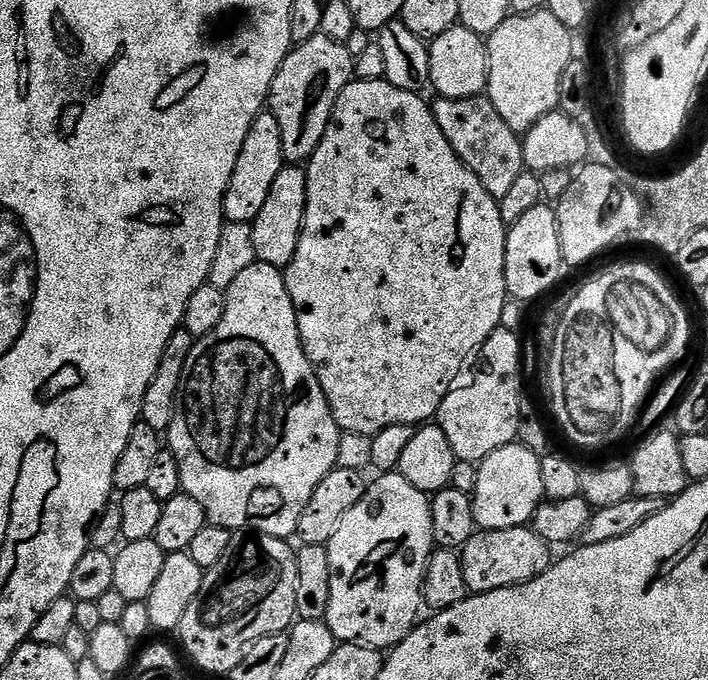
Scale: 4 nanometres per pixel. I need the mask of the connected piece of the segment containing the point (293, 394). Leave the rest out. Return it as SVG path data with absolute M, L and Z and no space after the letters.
M259 262L246 266L246 270L242 270L242 274L238 274L238 278L234 278L232 285L226 289L226 314L222 314L222 322L218 322L218 326L214 326L210 334L199 337L192 345L190 358L186 358L182 382L176 395L174 422L170 422L166 433L166 448L174 454L178 462L182 491L202 505L210 524L217 524L229 530L248 529L270 534L279 540L288 540L296 536L298 518L302 518L302 510L306 510L306 502L310 502L318 482L322 482L322 478L326 478L326 474L330 474L330 470L337 467L340 436L341 431L334 422L334 414L326 402L326 394L322 394L322 386L318 382L316 372L304 353L298 334L294 302L290 302L283 271Z

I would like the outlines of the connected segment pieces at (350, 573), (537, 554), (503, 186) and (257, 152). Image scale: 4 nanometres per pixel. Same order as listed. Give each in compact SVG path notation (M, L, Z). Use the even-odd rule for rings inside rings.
M399 471L386 472L367 485L364 497L342 518L334 538L326 546L330 554L330 606L327 621L337 641L345 644L368 644L391 650L401 644L421 619L424 603L424 576L436 548L434 518L429 493L410 486Z
M532 526L489 532L480 530L459 549L462 578L466 578L466 586L472 594L525 584L552 567L554 563L552 552L553 549Z
M487 95L475 96L469 100L437 99L432 104L432 113L446 134L446 142L454 146L454 154L476 175L478 182L497 201L509 192L514 181L524 173L524 146L521 137L506 126L502 114L494 110Z
M270 110L262 111L254 118L250 132L246 134L246 142L242 142L242 154L238 154L238 162L234 162L234 174L230 174L230 182L224 195L225 221L229 224L251 224L256 220L266 202L266 197L270 194L270 186L274 186L274 178L278 178L278 174L285 166L286 161L282 154L282 130L278 130L278 118L274 118Z

